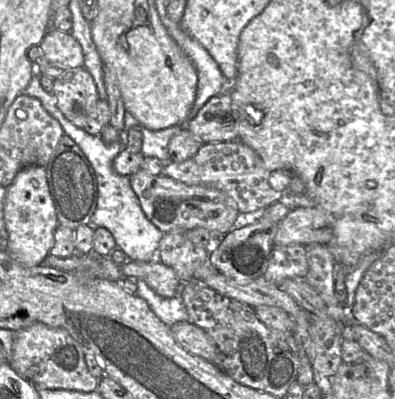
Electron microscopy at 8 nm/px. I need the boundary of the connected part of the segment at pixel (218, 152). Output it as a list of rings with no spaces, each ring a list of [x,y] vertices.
[[[239,140],[204,143],[198,152],[183,162],[167,162],[162,175],[188,185],[203,185],[228,195],[245,217],[255,216],[262,209],[279,202],[284,189],[275,190],[269,183],[271,172],[257,153]]]

